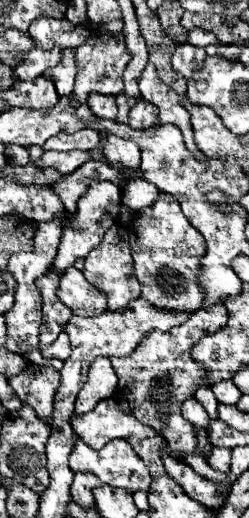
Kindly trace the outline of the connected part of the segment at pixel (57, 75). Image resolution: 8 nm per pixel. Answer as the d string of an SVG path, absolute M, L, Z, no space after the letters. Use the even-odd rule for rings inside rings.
M64 51L62 61L56 67L44 71L44 77L54 81L58 95L70 95L74 91L74 77L76 77L74 51Z

